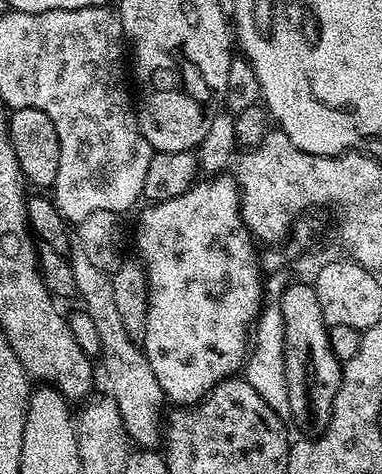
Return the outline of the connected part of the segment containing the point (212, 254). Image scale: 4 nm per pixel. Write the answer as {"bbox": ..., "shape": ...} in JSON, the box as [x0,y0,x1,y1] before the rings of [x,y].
{"bbox":[135,175,265,406],"shape":[[[208,175],[191,185],[191,188],[185,190],[183,194],[178,194],[177,197],[169,198],[167,201],[148,203],[146,207],[147,209],[139,216],[139,225],[135,228],[135,248],[139,251],[137,256],[147,271],[147,321],[141,347],[160,382],[164,397],[175,406],[195,404],[202,400],[205,394],[209,394],[209,390],[213,390],[215,384],[236,375],[244,367],[249,351],[249,337],[265,303],[265,280],[263,276],[259,277],[261,256],[258,251],[255,253],[256,241],[250,230],[243,225],[243,215],[239,209],[239,184],[236,183],[234,175]]]}

